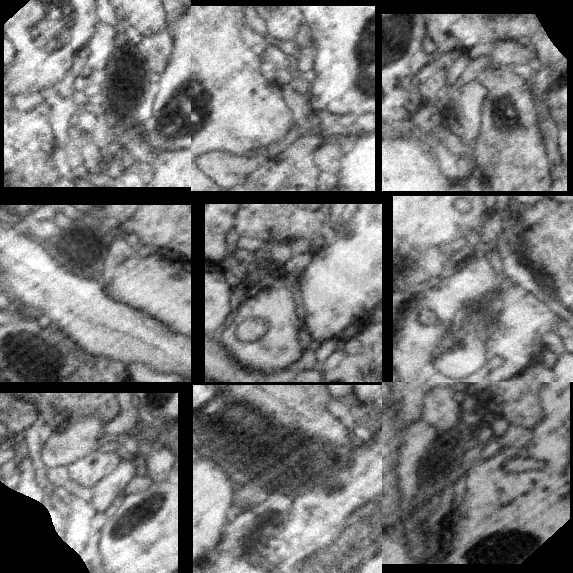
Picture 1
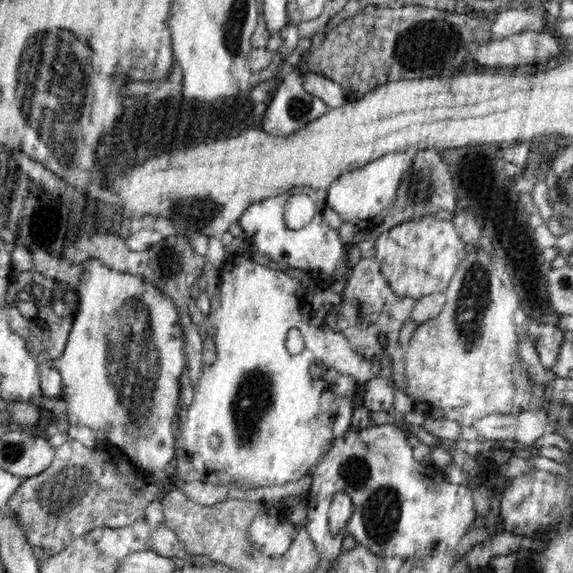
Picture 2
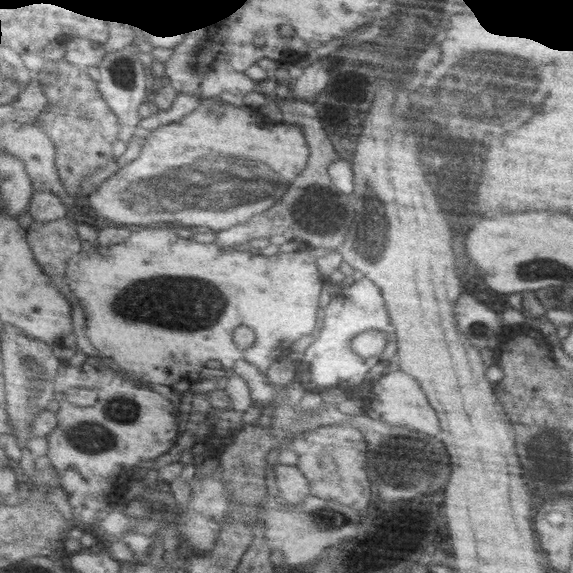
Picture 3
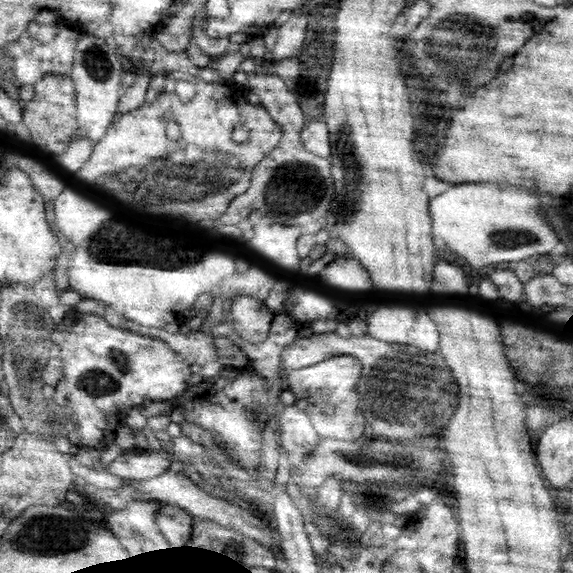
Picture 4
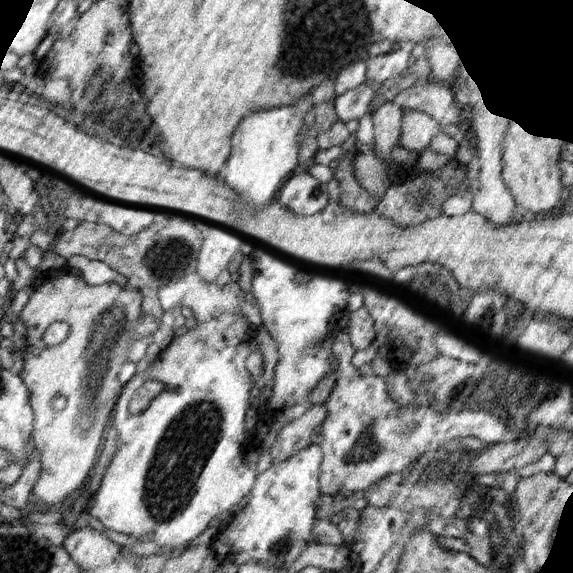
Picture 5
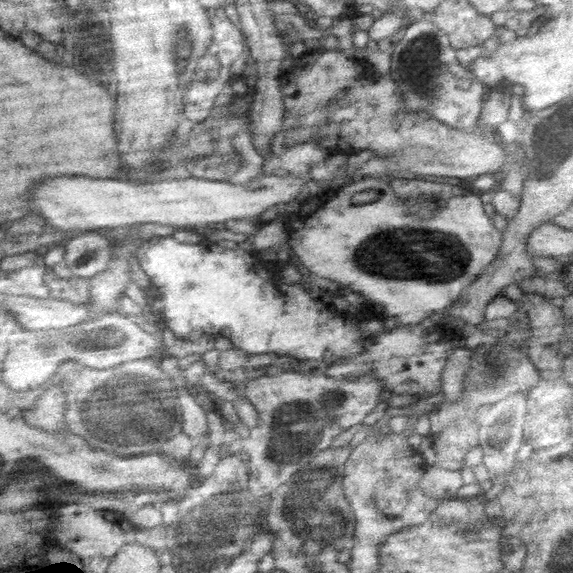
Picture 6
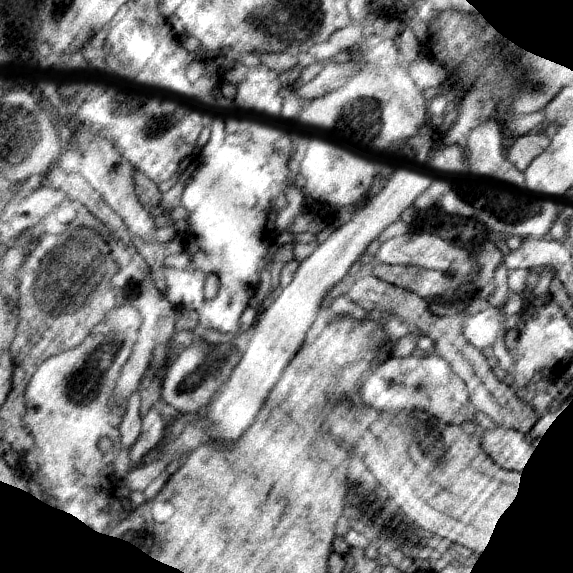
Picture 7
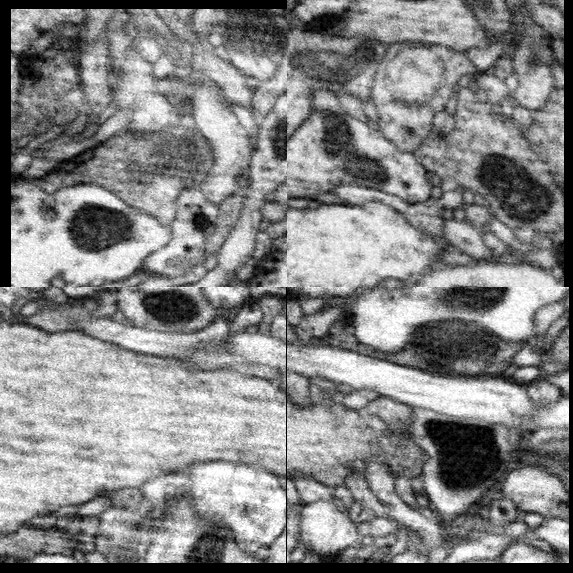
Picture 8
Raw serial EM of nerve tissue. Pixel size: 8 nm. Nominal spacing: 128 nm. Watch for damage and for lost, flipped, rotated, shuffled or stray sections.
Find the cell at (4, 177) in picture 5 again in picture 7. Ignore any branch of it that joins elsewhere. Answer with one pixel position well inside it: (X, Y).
(512, 449)

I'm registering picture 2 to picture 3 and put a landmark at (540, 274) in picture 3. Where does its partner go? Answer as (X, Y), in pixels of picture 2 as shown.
(241, 44)

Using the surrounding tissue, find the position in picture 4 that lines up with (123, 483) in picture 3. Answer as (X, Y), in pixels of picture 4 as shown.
(120, 430)

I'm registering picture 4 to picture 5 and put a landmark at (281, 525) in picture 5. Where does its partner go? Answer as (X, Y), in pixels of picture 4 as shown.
(121, 372)

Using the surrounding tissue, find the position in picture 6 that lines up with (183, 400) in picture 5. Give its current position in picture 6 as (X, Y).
(353, 232)

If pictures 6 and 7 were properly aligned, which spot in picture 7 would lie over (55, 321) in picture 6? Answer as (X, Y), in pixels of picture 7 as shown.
(109, 386)

